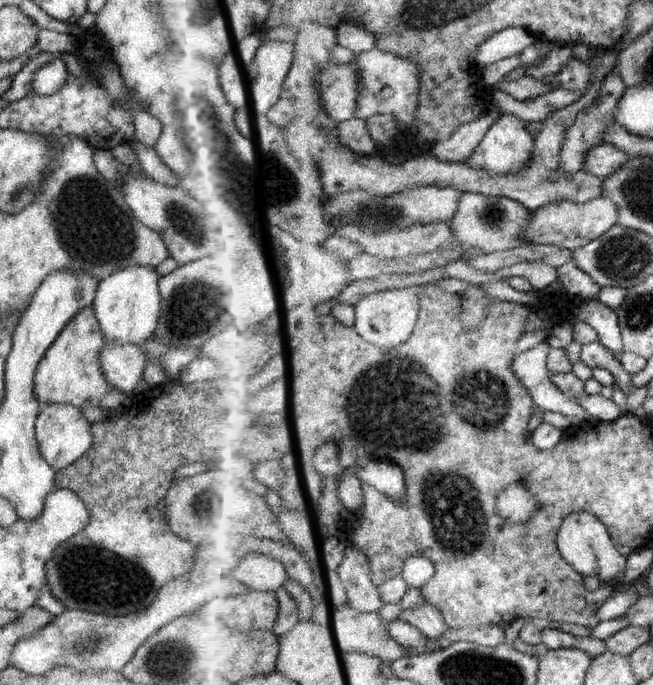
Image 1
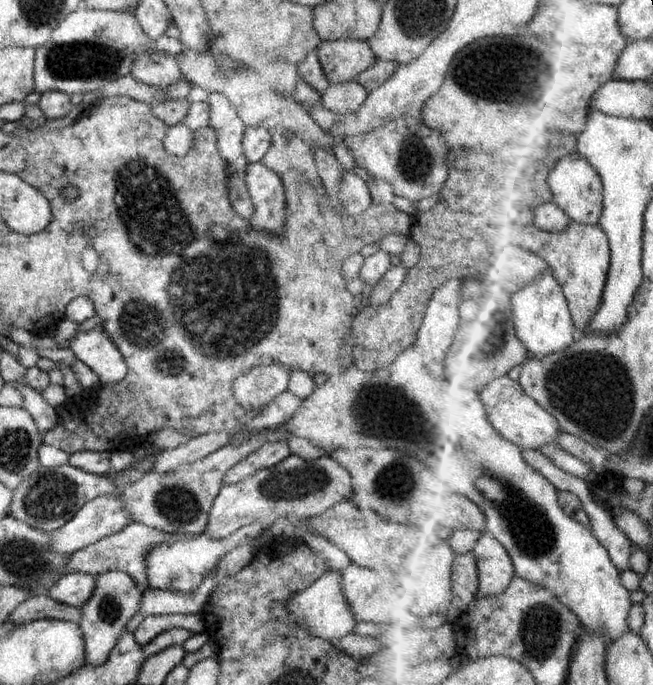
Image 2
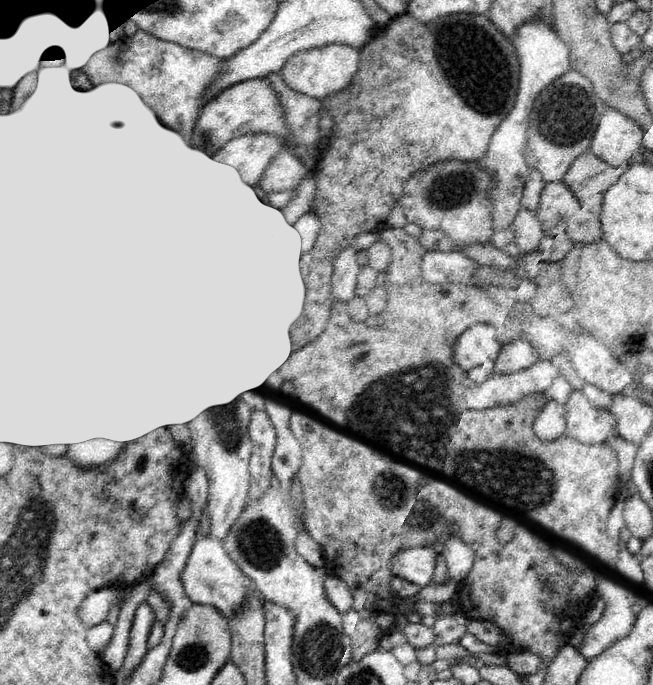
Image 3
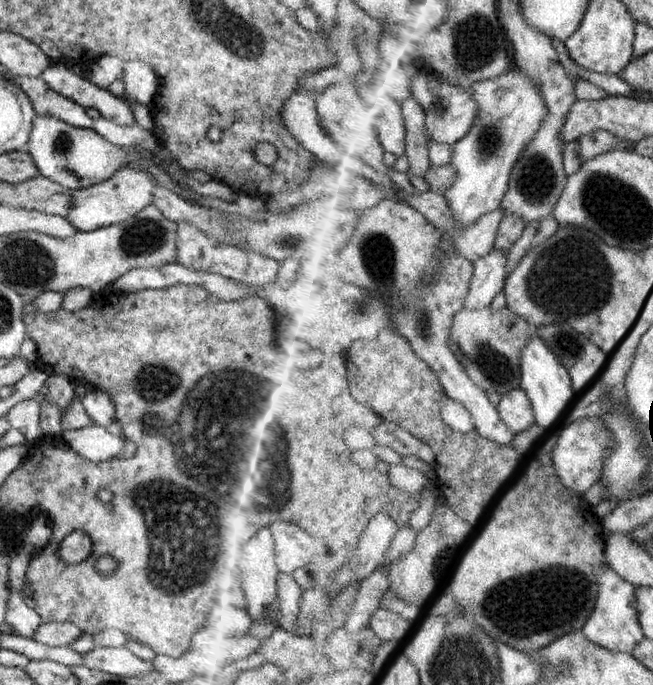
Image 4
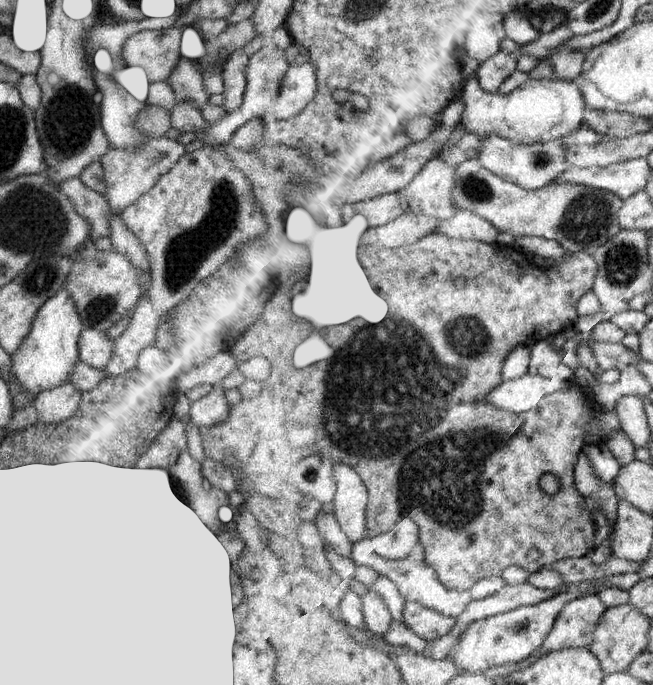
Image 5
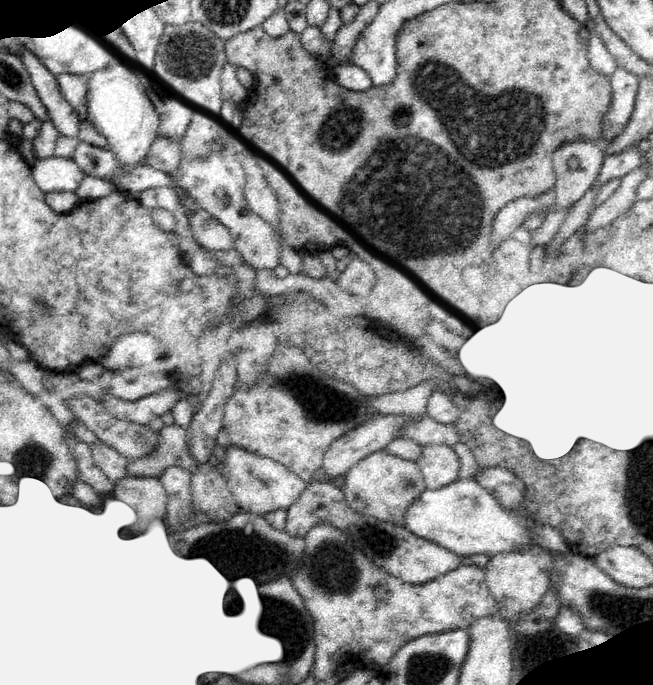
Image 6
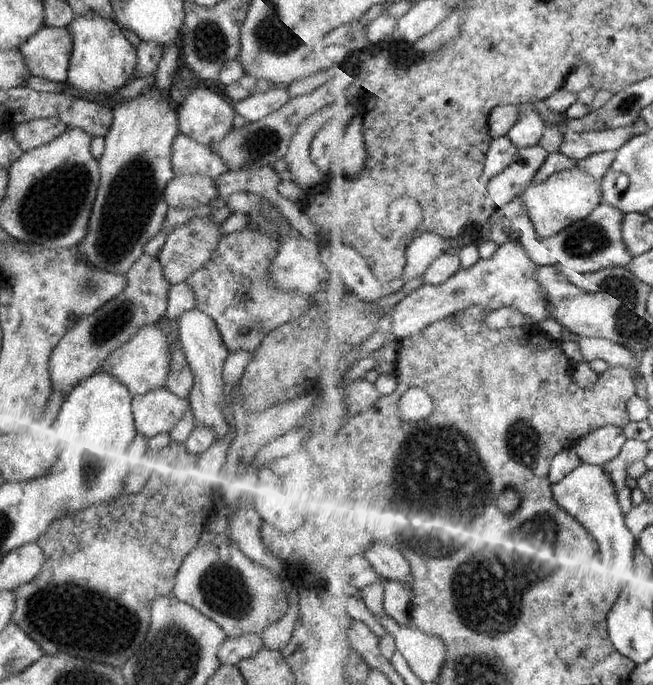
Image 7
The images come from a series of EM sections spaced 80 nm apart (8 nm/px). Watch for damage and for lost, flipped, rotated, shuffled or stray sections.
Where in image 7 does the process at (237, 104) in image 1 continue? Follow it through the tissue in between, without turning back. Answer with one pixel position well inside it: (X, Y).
(206, 118)

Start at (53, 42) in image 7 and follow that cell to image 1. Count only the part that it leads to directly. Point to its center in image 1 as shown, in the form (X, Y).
(8, 34)

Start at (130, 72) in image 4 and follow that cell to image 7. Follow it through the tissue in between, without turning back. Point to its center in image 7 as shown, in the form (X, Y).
(528, 132)

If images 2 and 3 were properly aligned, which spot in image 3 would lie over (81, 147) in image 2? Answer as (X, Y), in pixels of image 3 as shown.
(583, 520)

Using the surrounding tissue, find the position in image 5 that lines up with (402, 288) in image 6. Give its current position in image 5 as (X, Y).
(287, 341)

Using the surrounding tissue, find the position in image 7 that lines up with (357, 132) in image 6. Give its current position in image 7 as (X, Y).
(509, 451)

